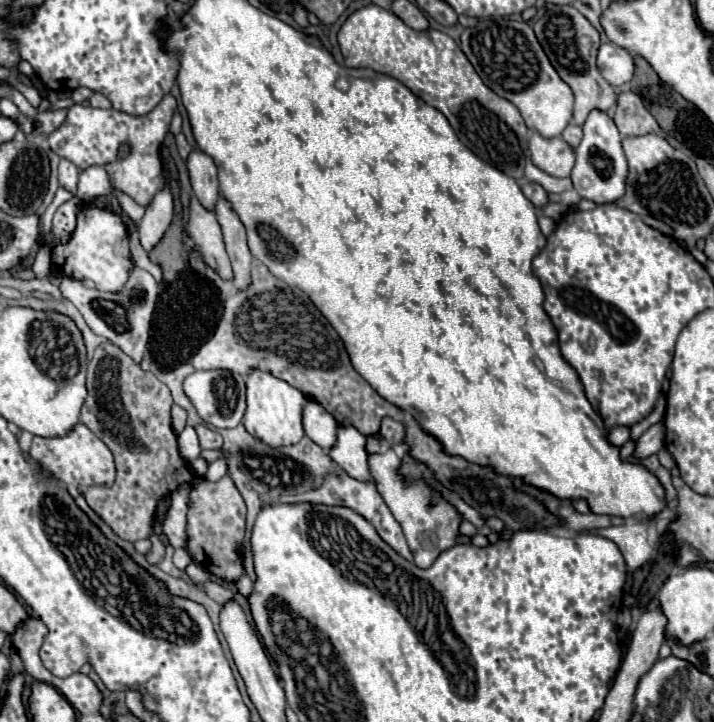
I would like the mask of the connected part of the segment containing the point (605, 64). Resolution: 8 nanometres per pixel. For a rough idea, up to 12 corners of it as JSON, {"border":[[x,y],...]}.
{"border":[[602,44],[598,70],[612,86],[632,80],[634,62],[624,48]]}

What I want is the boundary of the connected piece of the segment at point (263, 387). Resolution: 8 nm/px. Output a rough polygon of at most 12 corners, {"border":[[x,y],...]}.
{"border":[[266,372],[248,376],[248,434],[282,448],[304,436],[308,398]]}

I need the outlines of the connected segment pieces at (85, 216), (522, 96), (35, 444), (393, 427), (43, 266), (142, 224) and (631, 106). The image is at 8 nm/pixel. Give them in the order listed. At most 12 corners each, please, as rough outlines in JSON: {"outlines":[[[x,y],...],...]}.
{"outlines":[[[82,206],[52,274],[120,290],[135,263],[122,220]],[[482,18],[460,48],[544,138],[574,96],[528,22]],[[84,424],[66,438],[32,438],[30,458],[78,488],[112,486],[114,458]],[[384,418],[380,436],[396,446],[404,440],[404,424]],[[40,248],[32,270],[38,280],[50,276],[50,248]],[[172,194],[154,196],[138,222],[140,244],[150,252],[174,216]],[[634,92],[618,98],[614,122],[622,136],[660,132]]]}

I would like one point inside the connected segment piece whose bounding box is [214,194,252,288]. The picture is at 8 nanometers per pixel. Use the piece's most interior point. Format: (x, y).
(234, 232)

